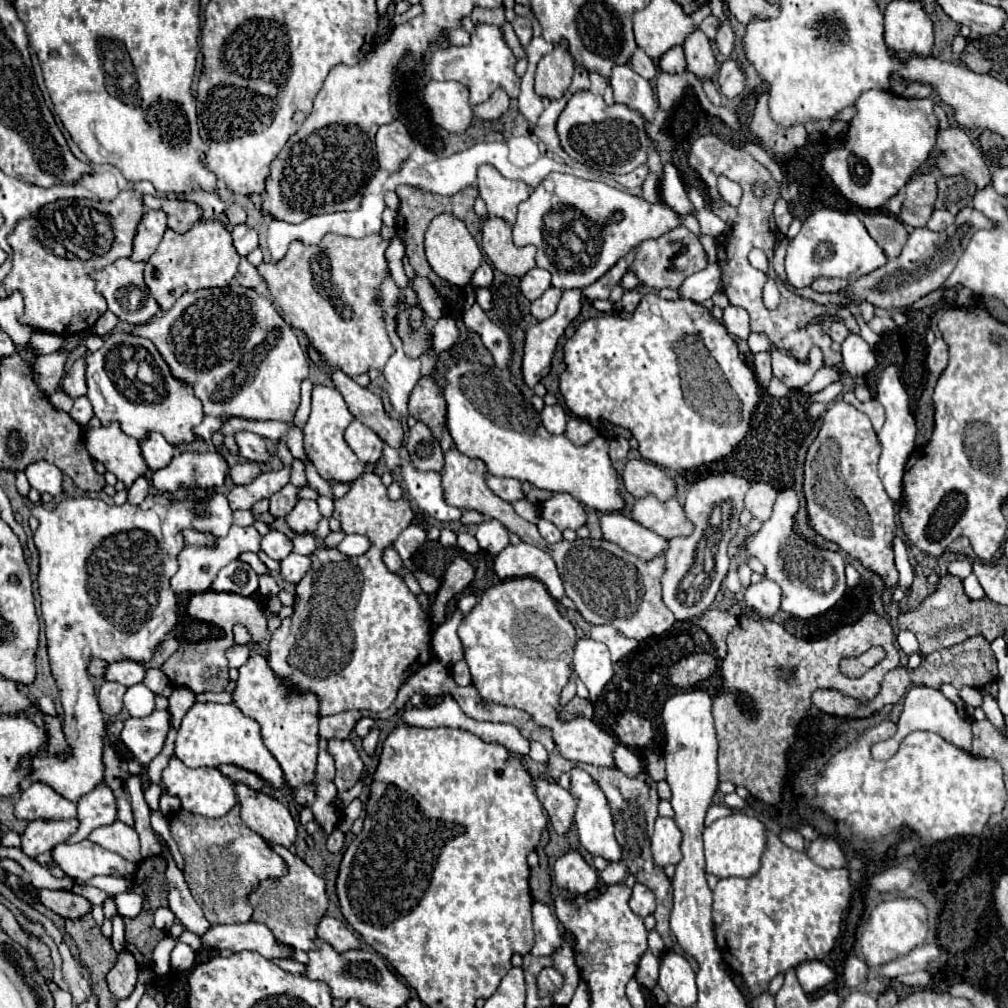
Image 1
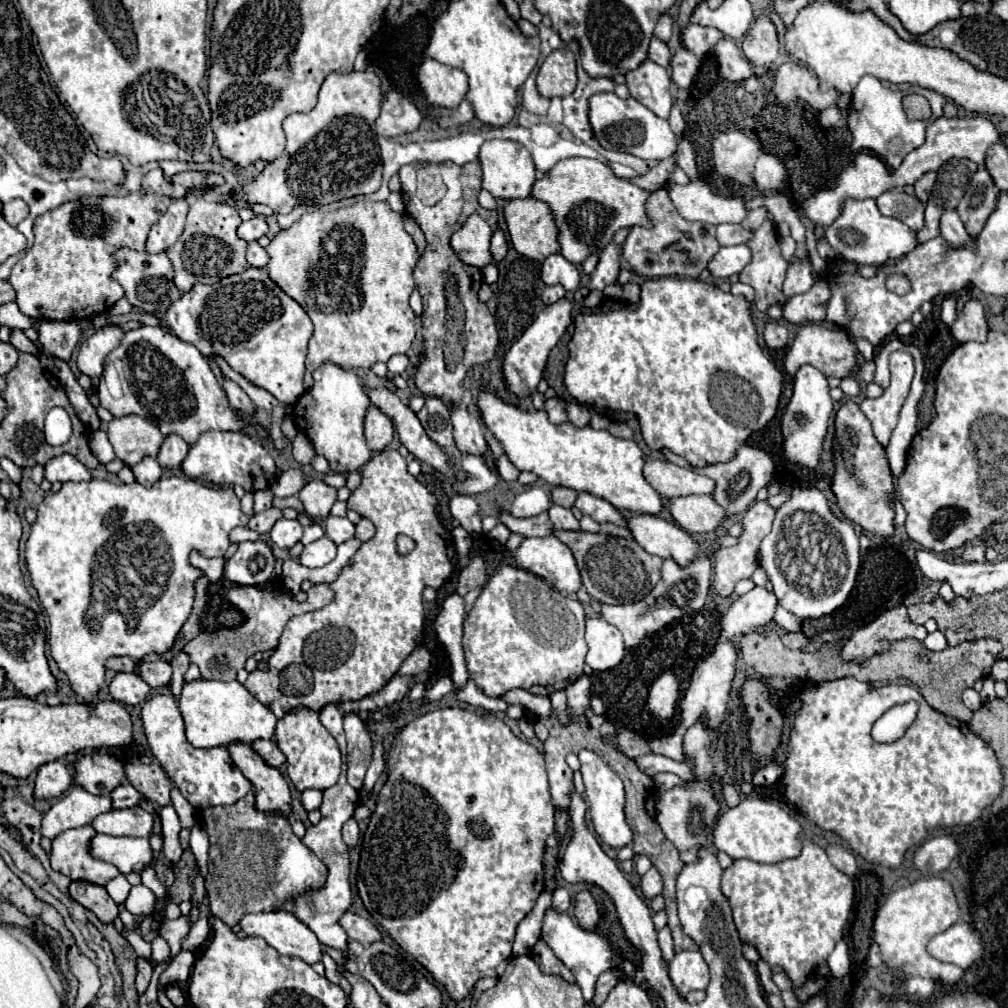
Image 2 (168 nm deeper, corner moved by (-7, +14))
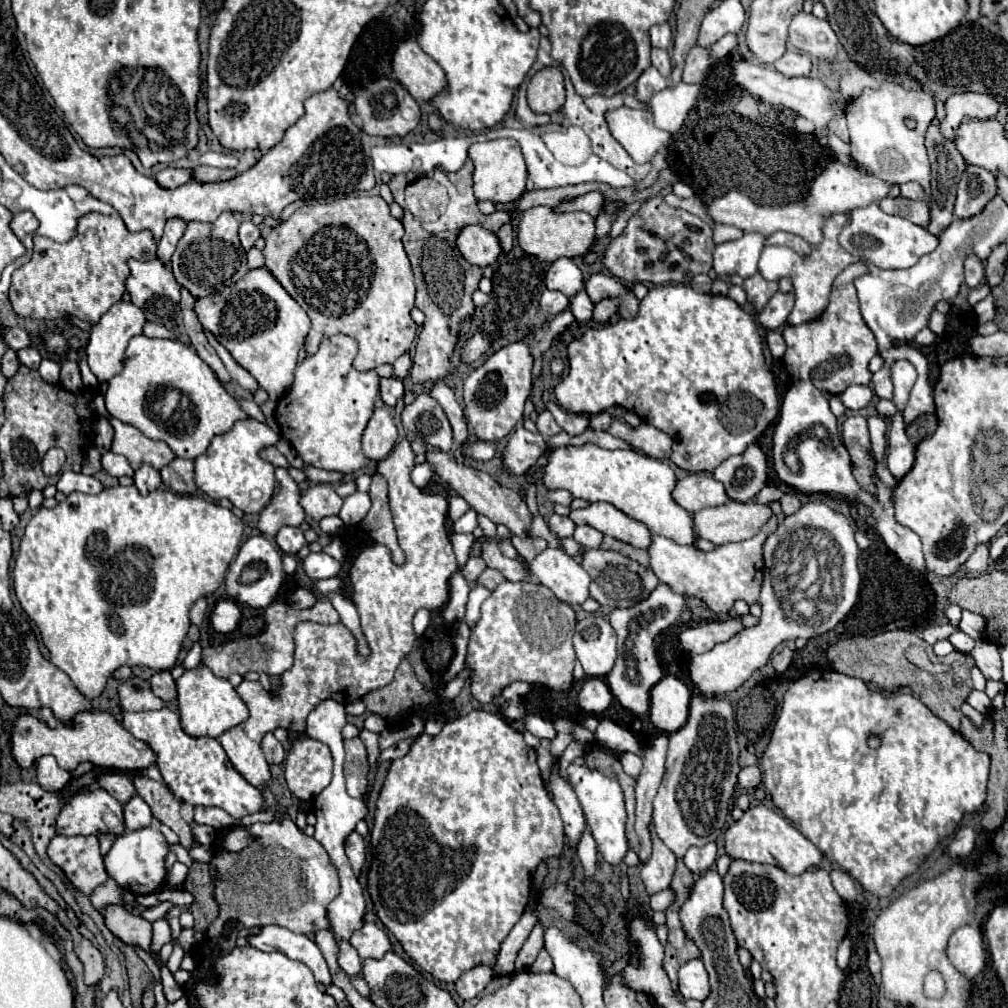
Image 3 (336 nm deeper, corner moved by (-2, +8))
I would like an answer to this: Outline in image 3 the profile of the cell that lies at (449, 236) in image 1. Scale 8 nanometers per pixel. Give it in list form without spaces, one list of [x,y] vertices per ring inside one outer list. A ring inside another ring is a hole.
[[[465,226],[457,238],[457,248],[463,258],[475,266],[489,266],[501,254],[499,238],[483,226]]]

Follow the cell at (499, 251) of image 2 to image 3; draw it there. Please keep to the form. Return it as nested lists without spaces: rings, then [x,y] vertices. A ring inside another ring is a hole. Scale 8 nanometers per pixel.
[[[511,222],[503,224],[501,230],[497,232],[497,236],[499,236],[499,240],[501,240],[501,248],[503,248],[505,252],[509,252],[511,246],[513,246],[513,224],[511,224]]]

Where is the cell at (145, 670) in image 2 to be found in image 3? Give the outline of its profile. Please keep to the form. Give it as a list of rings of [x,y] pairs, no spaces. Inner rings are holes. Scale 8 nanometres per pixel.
[[[169,670],[157,672],[157,674],[151,678],[151,688],[153,688],[153,694],[159,696],[161,700],[165,700],[165,702],[177,698],[175,680],[171,678],[171,672],[169,672]]]

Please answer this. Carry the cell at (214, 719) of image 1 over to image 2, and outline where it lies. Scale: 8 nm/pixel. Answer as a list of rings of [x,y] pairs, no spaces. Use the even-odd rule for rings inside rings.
[[[194,680],[186,682],[180,694],[180,712],[186,724],[186,738],[194,748],[218,748],[234,742],[254,742],[258,738],[270,740],[274,736],[276,716],[266,704],[256,700],[240,682]]]

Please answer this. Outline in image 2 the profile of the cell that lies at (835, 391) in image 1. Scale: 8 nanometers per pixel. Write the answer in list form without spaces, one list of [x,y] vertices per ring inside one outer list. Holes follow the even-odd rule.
[[[850,376],[842,378],[842,382],[840,382],[840,390],[842,390],[848,398],[854,398],[854,396],[860,394],[860,386],[858,386],[858,382],[856,382],[854,378],[850,378]]]

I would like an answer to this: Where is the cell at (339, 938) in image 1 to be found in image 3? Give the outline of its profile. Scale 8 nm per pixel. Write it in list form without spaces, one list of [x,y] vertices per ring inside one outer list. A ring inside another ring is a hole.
[[[367,922],[361,930],[351,936],[351,944],[357,948],[359,956],[365,958],[383,958],[391,950],[391,940],[385,930]]]

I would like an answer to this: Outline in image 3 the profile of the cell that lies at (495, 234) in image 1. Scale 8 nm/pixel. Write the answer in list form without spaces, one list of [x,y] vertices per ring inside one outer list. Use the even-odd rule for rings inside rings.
[[[535,206],[521,214],[519,244],[527,254],[539,256],[543,262],[553,262],[557,258],[577,258],[589,252],[595,242],[595,218],[587,212],[553,212],[547,206]]]

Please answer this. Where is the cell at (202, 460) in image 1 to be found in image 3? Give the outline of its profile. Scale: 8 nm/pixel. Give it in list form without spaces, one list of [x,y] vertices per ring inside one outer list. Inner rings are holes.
[[[251,416],[235,422],[229,432],[215,434],[211,446],[199,458],[195,458],[197,488],[215,500],[231,500],[231,504],[245,514],[261,512],[275,490],[275,466],[263,460],[259,452],[265,446],[275,446],[279,438],[281,436],[275,434],[267,422],[259,422]]]

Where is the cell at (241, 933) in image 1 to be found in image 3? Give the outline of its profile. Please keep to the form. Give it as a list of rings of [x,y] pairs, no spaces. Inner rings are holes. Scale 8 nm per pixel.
[[[265,926],[257,936],[249,936],[249,942],[257,950],[263,950],[263,952],[277,950],[277,952],[287,954],[287,958],[291,958],[291,960],[299,960],[299,962],[307,964],[313,970],[317,982],[321,982],[323,986],[331,984],[331,974],[329,974],[327,962],[325,962],[321,950],[315,946],[315,942],[309,940],[307,936],[295,934],[281,926]]]

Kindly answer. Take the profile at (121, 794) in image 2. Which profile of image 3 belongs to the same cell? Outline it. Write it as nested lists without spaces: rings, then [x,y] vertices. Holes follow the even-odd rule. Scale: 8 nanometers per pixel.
[[[135,796],[125,804],[125,826],[127,830],[141,830],[147,828],[153,820],[151,808],[145,804],[143,798]]]

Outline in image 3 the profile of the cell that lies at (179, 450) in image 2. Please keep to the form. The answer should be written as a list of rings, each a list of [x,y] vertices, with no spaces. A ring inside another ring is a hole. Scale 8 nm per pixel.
[[[175,458],[171,464],[163,466],[161,470],[163,484],[175,490],[177,494],[195,494],[195,468],[191,460]]]

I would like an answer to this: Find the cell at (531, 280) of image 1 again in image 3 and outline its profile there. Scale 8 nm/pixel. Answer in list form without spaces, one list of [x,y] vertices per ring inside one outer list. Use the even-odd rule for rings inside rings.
[[[559,258],[551,264],[545,276],[549,290],[563,292],[567,298],[575,296],[583,288],[583,272],[571,258]]]

